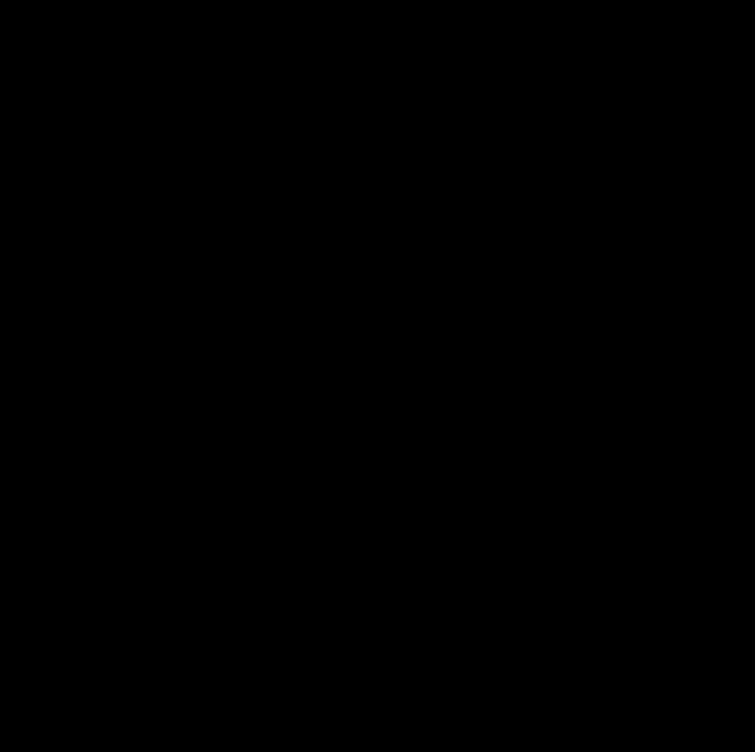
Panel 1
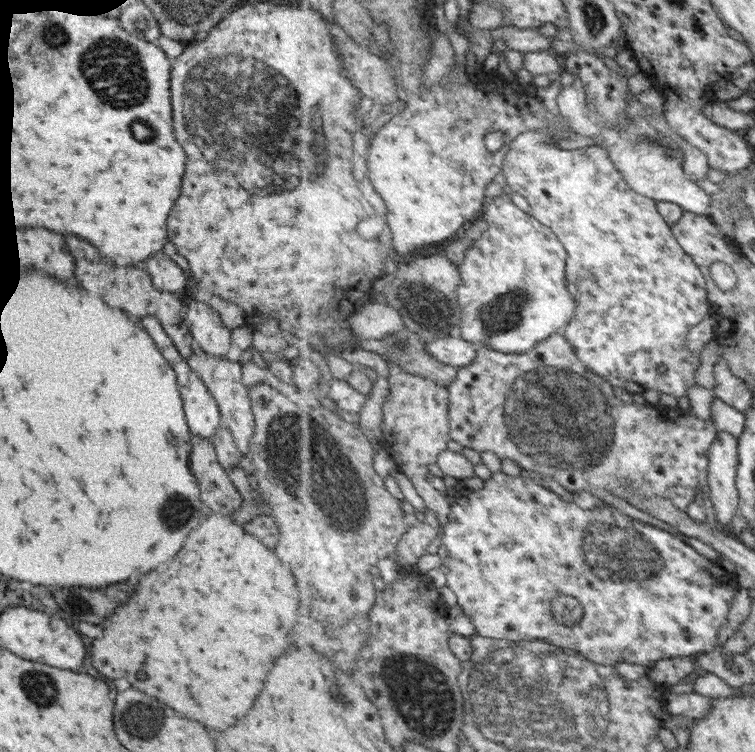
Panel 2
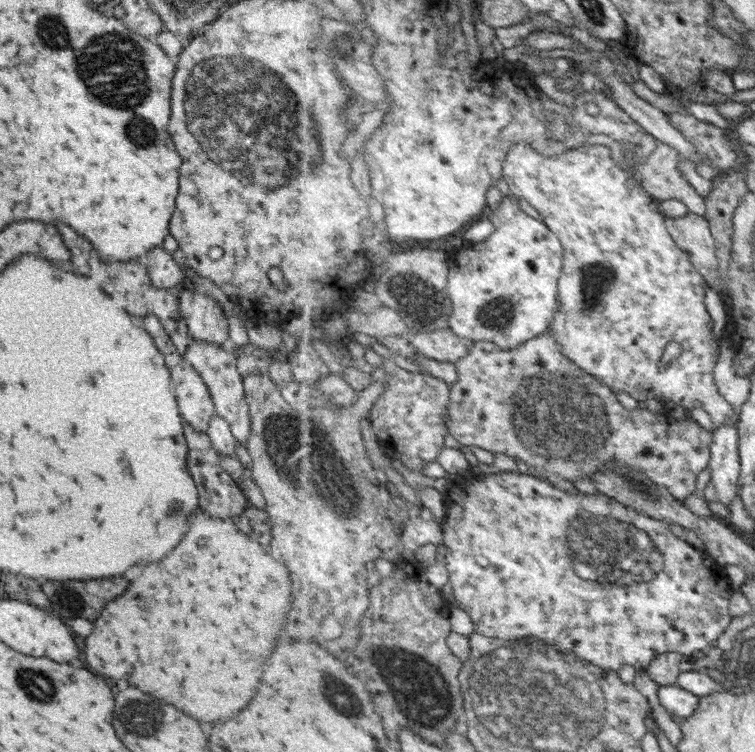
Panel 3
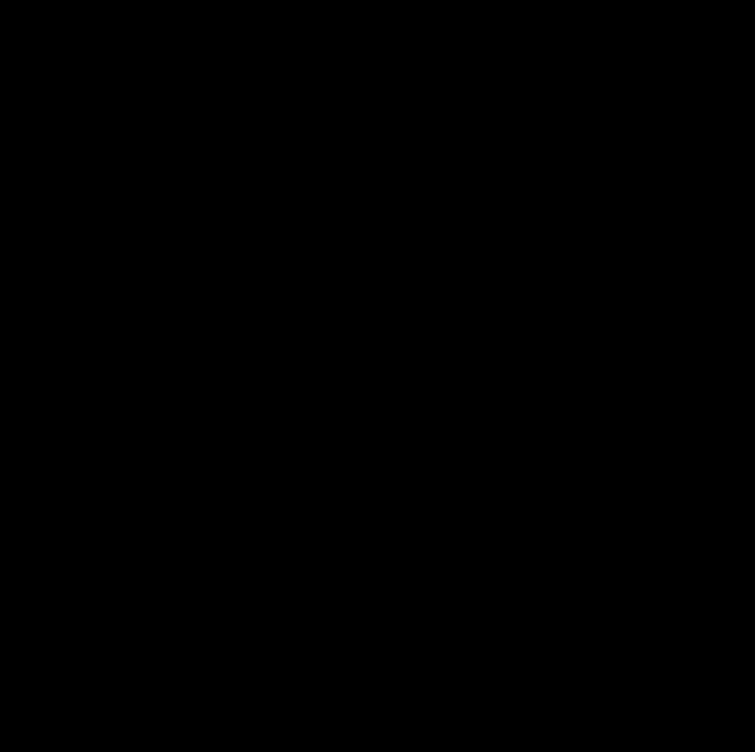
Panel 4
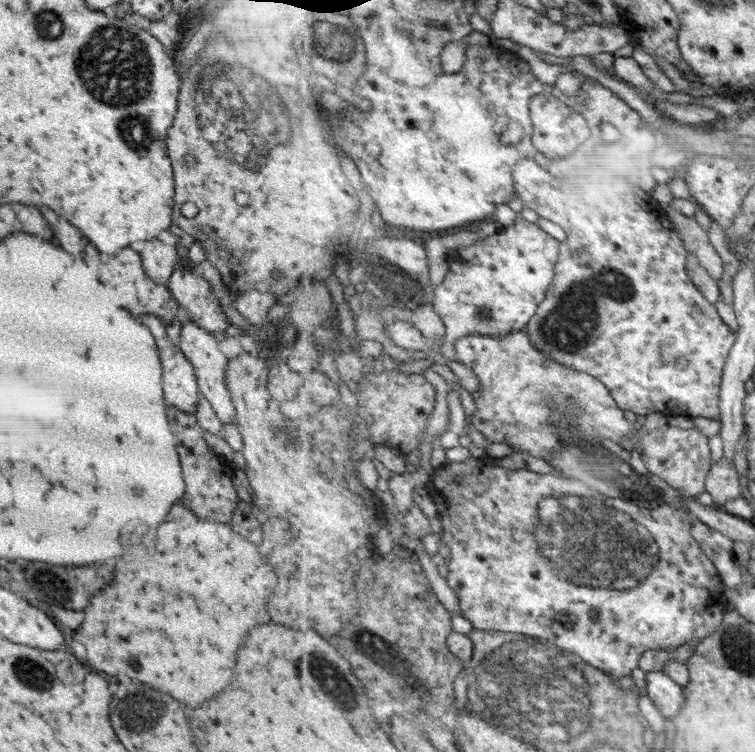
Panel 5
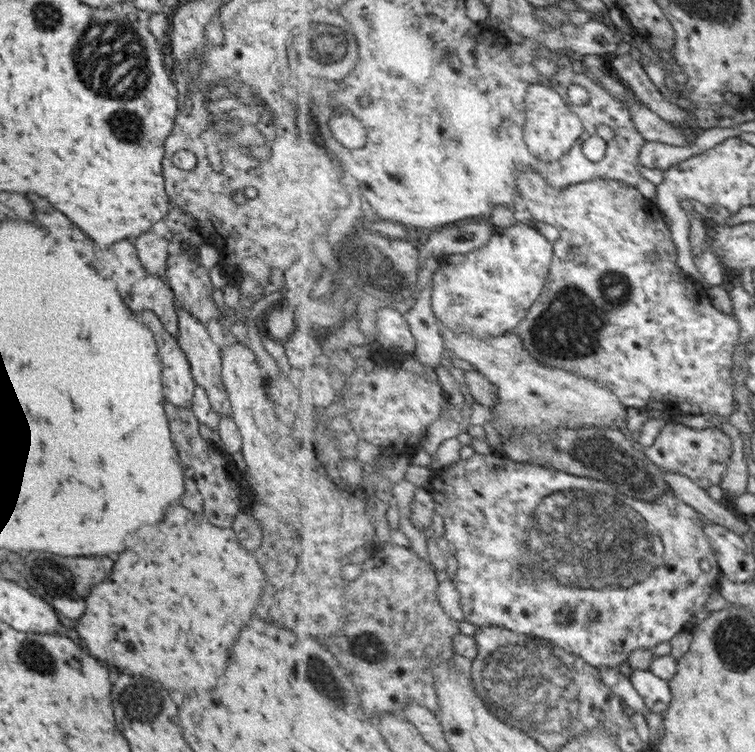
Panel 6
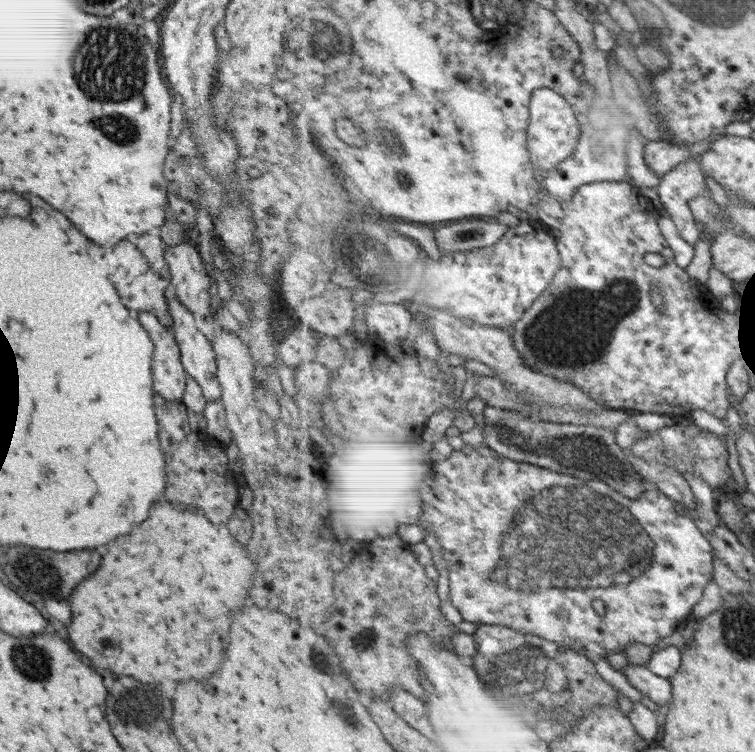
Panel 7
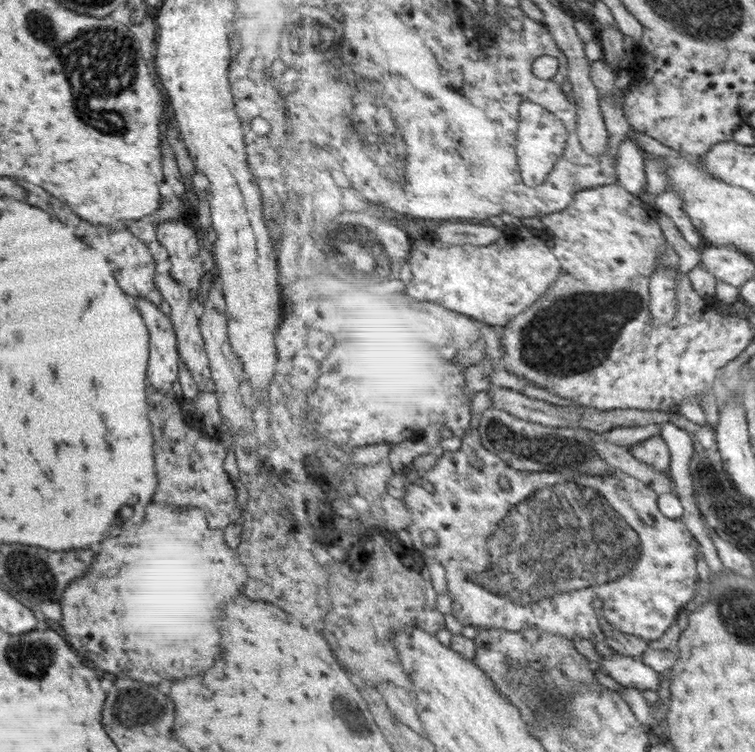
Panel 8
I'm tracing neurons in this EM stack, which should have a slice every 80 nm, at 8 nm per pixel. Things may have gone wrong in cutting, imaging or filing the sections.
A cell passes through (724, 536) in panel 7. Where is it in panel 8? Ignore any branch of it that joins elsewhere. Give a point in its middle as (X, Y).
(734, 558)

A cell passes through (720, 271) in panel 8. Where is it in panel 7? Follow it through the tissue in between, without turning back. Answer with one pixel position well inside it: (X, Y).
(739, 255)

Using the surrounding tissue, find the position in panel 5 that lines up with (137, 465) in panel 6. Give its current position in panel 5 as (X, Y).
(128, 461)

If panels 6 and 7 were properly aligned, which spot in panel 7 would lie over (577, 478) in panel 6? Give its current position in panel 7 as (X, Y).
(568, 479)

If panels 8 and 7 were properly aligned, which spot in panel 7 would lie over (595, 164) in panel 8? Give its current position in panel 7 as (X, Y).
(600, 156)

